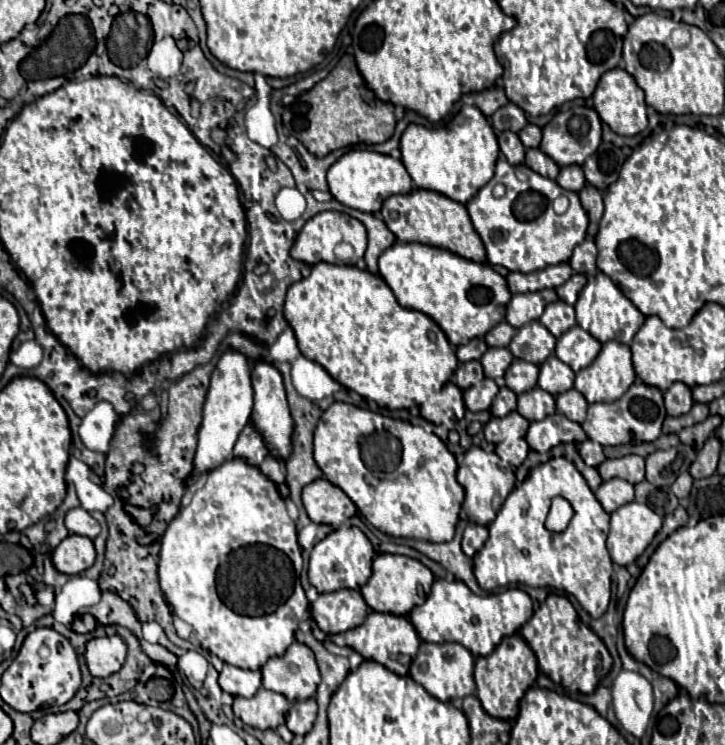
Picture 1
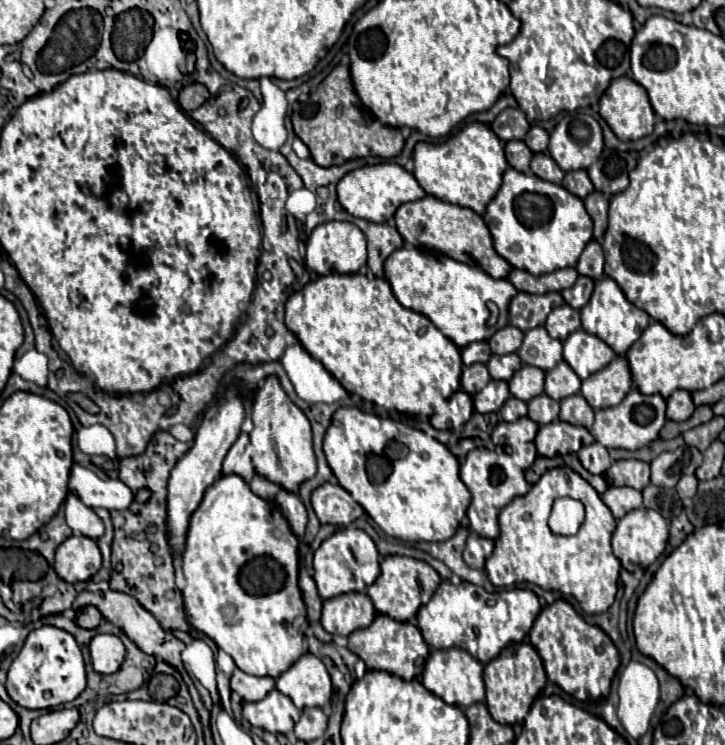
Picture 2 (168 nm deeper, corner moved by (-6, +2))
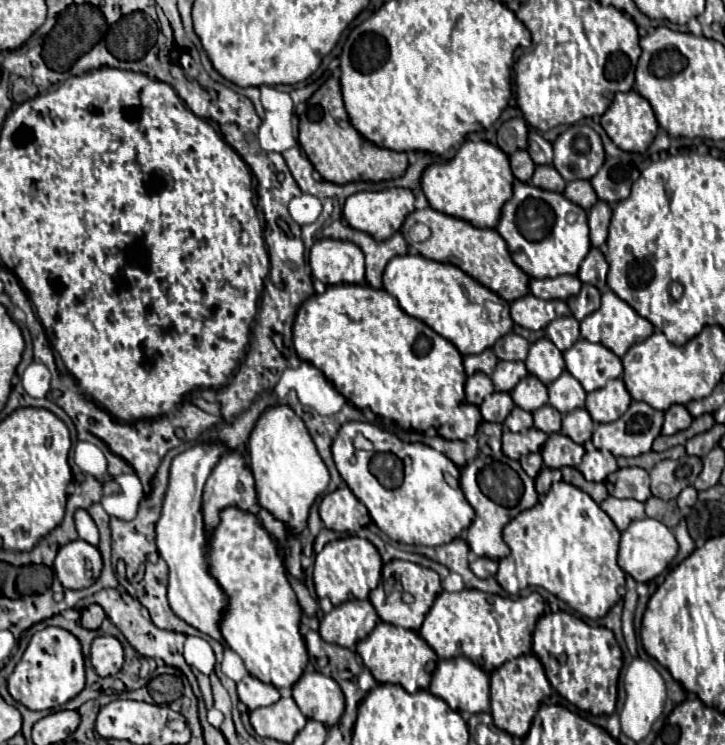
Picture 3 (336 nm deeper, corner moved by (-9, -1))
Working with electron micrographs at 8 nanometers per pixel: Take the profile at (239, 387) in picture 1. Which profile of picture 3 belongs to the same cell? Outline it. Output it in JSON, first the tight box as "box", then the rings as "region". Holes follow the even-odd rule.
{"box":[157,443,227,643],"region":[[[213,443],[209,447],[195,445],[179,453],[171,463],[169,485],[163,499],[163,511],[157,521],[157,549],[169,567],[169,605],[171,609],[185,619],[189,625],[197,627],[201,633],[223,643],[219,633],[219,619],[225,611],[227,597],[219,583],[209,575],[207,555],[205,555],[205,523],[201,519],[201,499],[203,487],[227,451],[223,443]]]}

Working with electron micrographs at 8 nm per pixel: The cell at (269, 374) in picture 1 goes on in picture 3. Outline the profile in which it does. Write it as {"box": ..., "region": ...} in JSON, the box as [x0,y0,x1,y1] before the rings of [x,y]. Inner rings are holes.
{"box":[247,405,329,533],"region":[[[275,405],[261,413],[247,443],[249,467],[257,483],[259,505],[279,517],[291,531],[301,533],[313,501],[327,489],[329,471],[303,419],[289,405]]]}

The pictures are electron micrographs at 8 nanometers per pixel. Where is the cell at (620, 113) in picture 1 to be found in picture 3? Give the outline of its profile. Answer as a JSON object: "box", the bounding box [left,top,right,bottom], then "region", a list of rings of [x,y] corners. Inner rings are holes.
{"box":[601,91,659,153],"region":[[[637,91],[617,93],[601,117],[601,127],[623,151],[643,153],[655,139],[659,123],[647,99]]]}

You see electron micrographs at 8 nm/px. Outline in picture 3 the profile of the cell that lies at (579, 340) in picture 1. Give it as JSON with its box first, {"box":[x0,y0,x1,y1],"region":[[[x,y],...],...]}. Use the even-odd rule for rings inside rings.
{"box":[563,339,623,393],"region":[[[579,339],[563,353],[563,357],[567,371],[583,385],[587,393],[601,389],[609,379],[623,375],[621,359],[601,343]]]}

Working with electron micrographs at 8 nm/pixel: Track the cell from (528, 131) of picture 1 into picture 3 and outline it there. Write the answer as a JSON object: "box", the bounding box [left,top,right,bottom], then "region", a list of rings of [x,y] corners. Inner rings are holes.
{"box":[527,131,553,165],"region":[[[537,131],[529,133],[529,145],[527,145],[527,153],[531,155],[535,165],[549,165],[553,159],[553,147],[547,139],[543,139]]]}

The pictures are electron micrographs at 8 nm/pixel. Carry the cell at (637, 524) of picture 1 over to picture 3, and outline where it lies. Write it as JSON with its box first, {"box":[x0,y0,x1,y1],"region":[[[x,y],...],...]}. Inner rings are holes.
{"box":[619,517,677,581],"region":[[[645,517],[633,521],[623,533],[621,533],[621,543],[619,543],[619,567],[627,571],[635,581],[651,581],[659,573],[667,569],[667,565],[673,561],[677,555],[677,541],[673,537],[673,531],[665,527],[661,521]]]}

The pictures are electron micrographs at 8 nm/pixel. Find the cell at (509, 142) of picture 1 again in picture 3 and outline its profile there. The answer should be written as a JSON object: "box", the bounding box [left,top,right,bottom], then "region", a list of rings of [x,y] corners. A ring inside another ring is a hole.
{"box":[509,149,535,183],"region":[[[521,149],[521,151],[515,151],[509,159],[511,159],[511,171],[513,171],[513,175],[515,175],[519,181],[529,183],[531,177],[533,177],[533,171],[535,171],[535,163],[531,161],[529,153]]]}

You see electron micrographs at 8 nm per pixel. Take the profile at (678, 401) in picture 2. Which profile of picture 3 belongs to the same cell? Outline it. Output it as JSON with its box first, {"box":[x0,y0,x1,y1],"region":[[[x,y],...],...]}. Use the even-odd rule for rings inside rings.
{"box":[663,405,693,435],"region":[[[673,405],[665,411],[665,423],[663,423],[663,435],[673,435],[681,429],[687,429],[691,425],[693,417],[685,409],[685,405]]]}

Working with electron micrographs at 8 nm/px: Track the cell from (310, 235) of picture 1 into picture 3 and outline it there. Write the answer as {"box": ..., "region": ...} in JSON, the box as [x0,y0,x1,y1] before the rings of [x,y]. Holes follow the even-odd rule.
{"box":[309,239,365,285],"region":[[[321,239],[309,253],[311,275],[323,285],[365,283],[365,255],[355,243]]]}

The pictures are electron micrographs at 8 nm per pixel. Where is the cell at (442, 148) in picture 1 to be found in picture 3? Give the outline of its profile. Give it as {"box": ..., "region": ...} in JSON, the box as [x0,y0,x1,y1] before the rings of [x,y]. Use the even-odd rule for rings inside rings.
{"box":[423,141,513,229],"region":[[[465,141],[451,161],[431,163],[423,171],[423,193],[431,207],[465,219],[477,227],[493,229],[501,215],[503,203],[511,197],[513,173],[509,169],[509,157],[489,141]]]}

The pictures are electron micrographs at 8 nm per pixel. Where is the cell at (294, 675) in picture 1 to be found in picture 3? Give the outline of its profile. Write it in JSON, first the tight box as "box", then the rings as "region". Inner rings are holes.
{"box":[291,671,345,727],"region":[[[305,671],[291,687],[291,697],[305,717],[317,719],[329,727],[339,721],[345,709],[341,687],[319,671]]]}

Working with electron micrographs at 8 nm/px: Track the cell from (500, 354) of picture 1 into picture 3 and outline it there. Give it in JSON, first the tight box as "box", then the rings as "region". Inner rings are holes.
{"box":[491,361,527,391],"region":[[[499,361],[491,379],[495,391],[511,391],[527,375],[523,361]]]}

